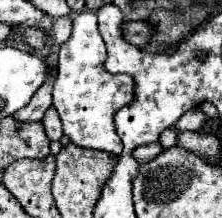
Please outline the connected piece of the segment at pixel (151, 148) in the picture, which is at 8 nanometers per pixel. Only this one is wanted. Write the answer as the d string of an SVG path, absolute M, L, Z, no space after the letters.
M158 142L154 144L144 144L140 148L134 150L134 158L140 162L140 164L146 164L150 160L154 160L154 156L158 156L158 152L162 152L162 146Z

